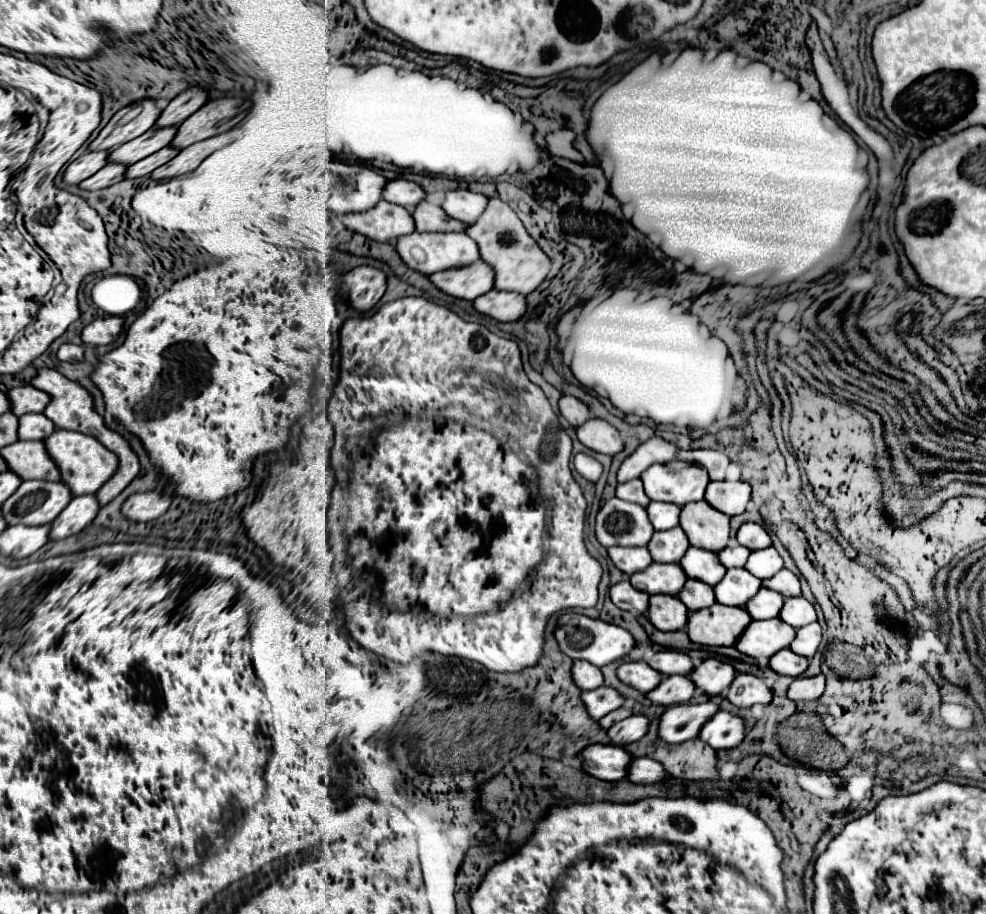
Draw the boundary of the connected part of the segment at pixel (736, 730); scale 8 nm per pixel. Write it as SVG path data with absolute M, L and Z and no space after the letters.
M718 711L700 731L700 739L716 751L734 749L746 737L746 721L728 711Z

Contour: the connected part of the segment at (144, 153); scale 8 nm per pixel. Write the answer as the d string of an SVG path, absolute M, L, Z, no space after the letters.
M162 127L162 129L148 129L144 135L116 147L110 155L108 161L112 163L122 163L122 165L134 165L136 161L156 153L158 149L170 145L170 141L176 135L176 127Z

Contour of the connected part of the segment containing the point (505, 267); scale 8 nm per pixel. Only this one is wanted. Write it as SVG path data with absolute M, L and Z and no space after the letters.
M490 199L486 211L482 213L482 217L476 223L472 223L468 227L466 235L470 235L478 243L482 261L486 261L494 269L494 273L496 273L494 287L500 291L516 291L516 293L528 295L544 283L544 279L548 277L548 273L552 269L552 259L528 235L522 221L514 213L514 209L500 199Z

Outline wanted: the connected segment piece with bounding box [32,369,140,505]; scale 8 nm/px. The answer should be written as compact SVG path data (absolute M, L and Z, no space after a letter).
M42 369L42 371L32 379L32 385L52 395L52 401L50 401L50 405L44 409L44 415L46 415L48 419L52 419L52 421L56 423L56 427L60 427L60 429L70 429L70 431L80 431L80 433L86 433L86 435L94 435L100 443L104 443L110 451L114 451L114 453L120 457L120 467L118 467L116 475L114 475L100 491L96 491L96 497L98 497L98 501L100 501L102 505L110 503L110 501L112 501L116 495L120 495L120 493L130 485L130 481L140 473L140 461L138 461L138 455L134 453L130 441L128 441L122 433L110 429L110 427L106 425L104 417L102 417L100 413L96 413L94 397L92 397L92 393L90 393L86 387L82 387L82 385L76 383L76 381L70 381L68 377L64 377L64 375L58 373L56 369Z

